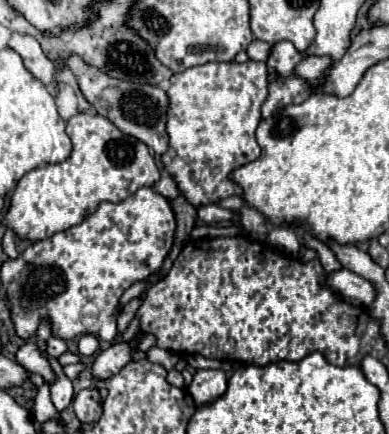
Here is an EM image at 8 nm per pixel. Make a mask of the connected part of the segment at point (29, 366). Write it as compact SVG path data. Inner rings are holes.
M26 342L16 352L16 362L20 362L29 372L41 374L48 385L54 382L54 372L50 370L48 360L38 352L38 346L34 342Z

